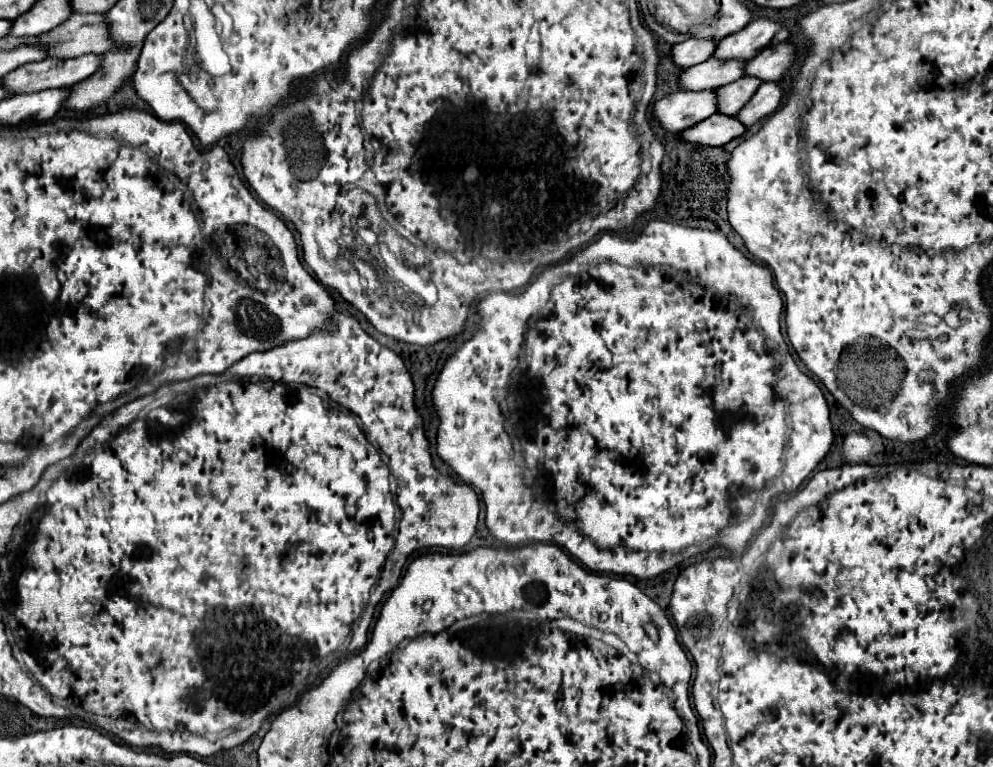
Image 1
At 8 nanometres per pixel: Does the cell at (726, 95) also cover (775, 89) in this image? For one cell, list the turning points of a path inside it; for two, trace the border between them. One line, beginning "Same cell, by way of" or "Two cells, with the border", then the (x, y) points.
Two cells, with the border (735, 117), (741, 111), (741, 108), (747, 105), (747, 102), (749, 102), (751, 96), (755, 94), (757, 88), (759, 88), (762, 82)

